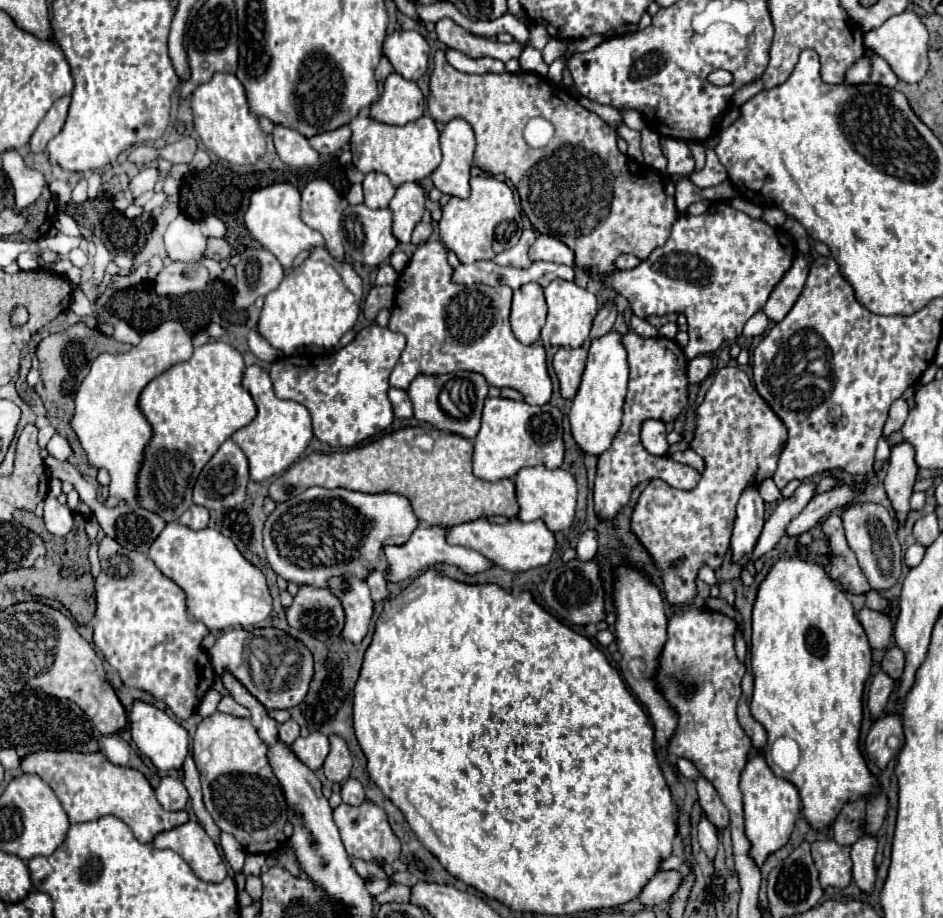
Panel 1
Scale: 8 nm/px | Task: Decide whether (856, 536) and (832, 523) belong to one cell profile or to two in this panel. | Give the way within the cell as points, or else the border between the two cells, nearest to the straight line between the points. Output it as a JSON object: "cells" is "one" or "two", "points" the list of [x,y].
{"cells":"two","points":[[840,514],[847,544],[855,553],[859,566],[867,577],[872,589]]}

